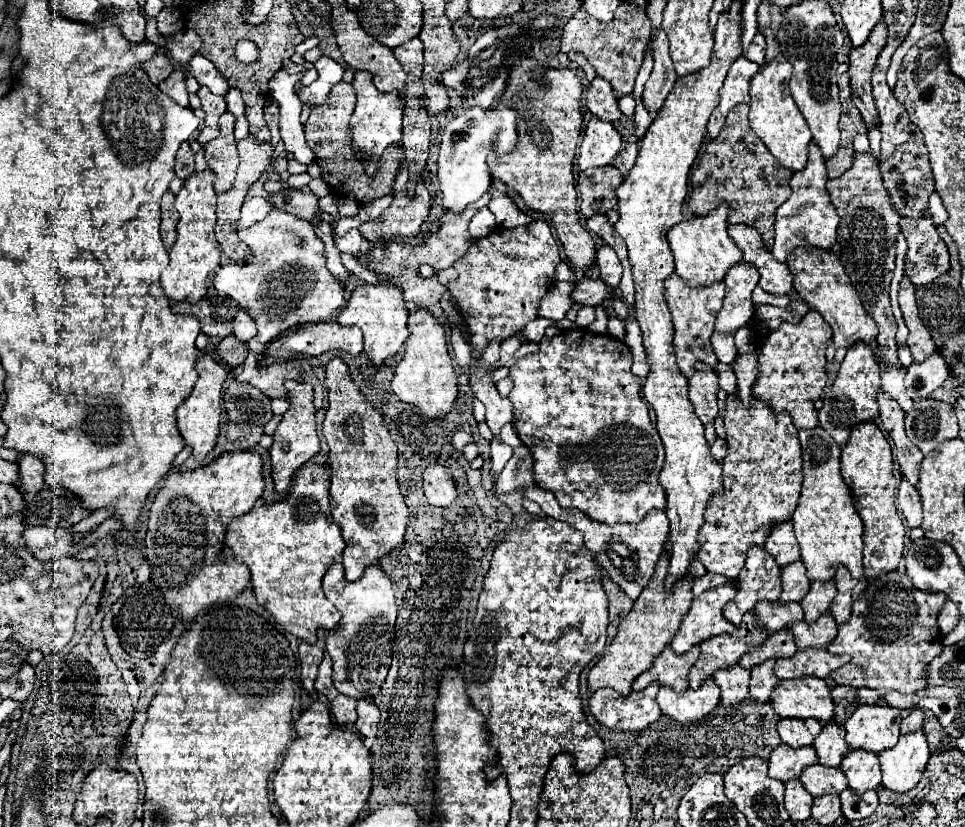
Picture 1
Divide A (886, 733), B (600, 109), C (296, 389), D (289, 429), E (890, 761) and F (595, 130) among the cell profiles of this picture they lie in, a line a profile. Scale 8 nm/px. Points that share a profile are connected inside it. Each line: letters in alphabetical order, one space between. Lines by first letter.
A
B
C D
E
F

